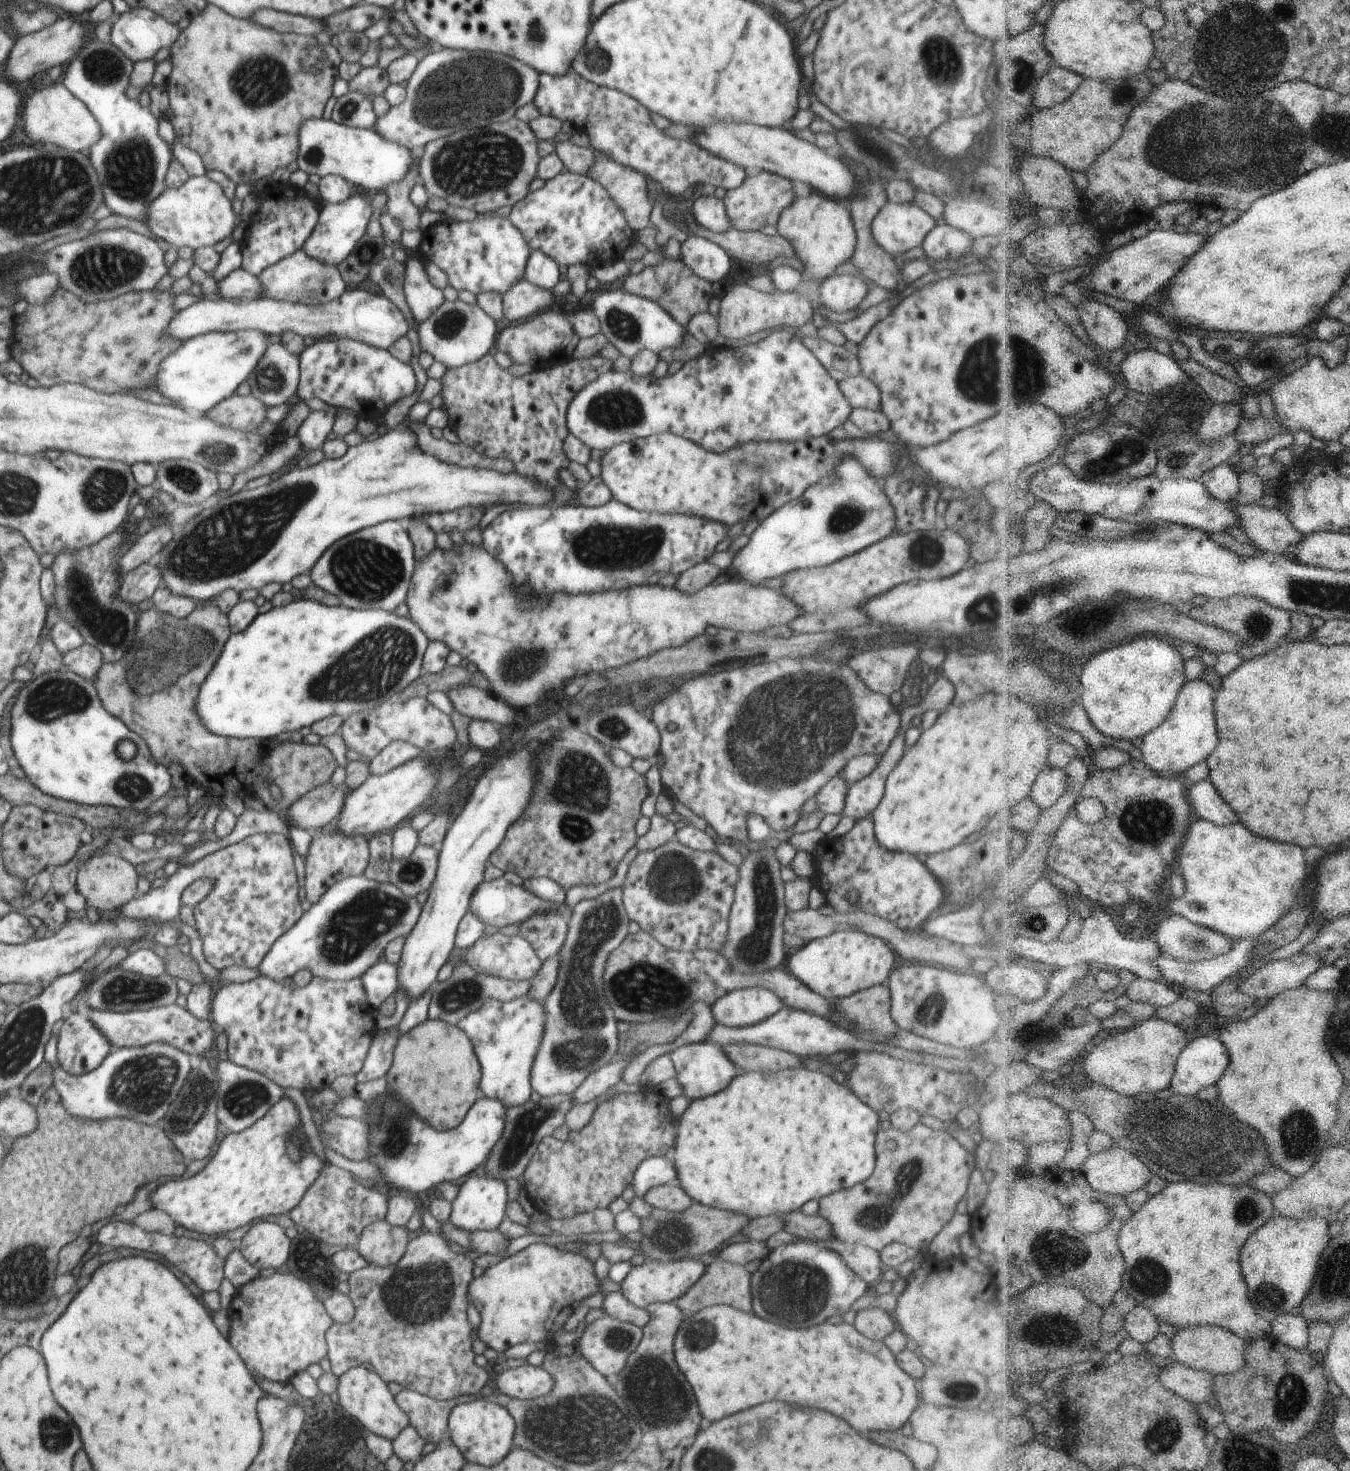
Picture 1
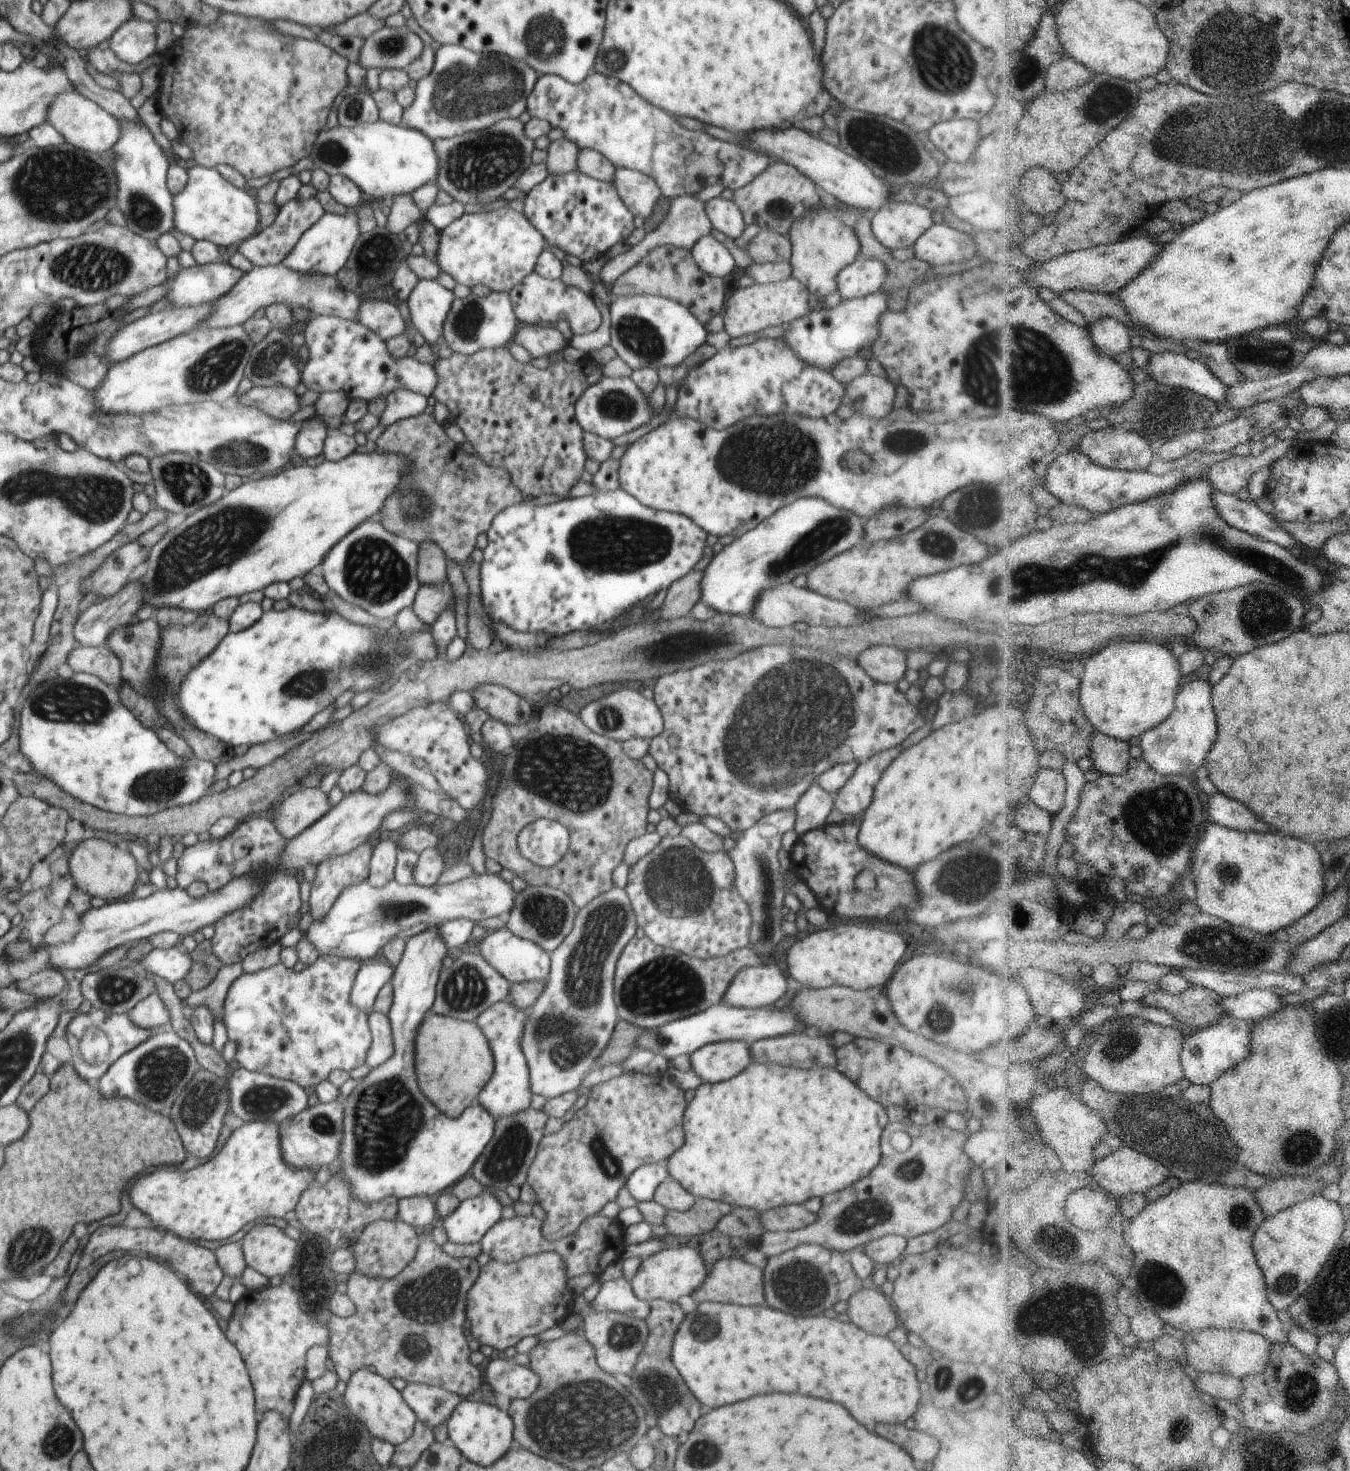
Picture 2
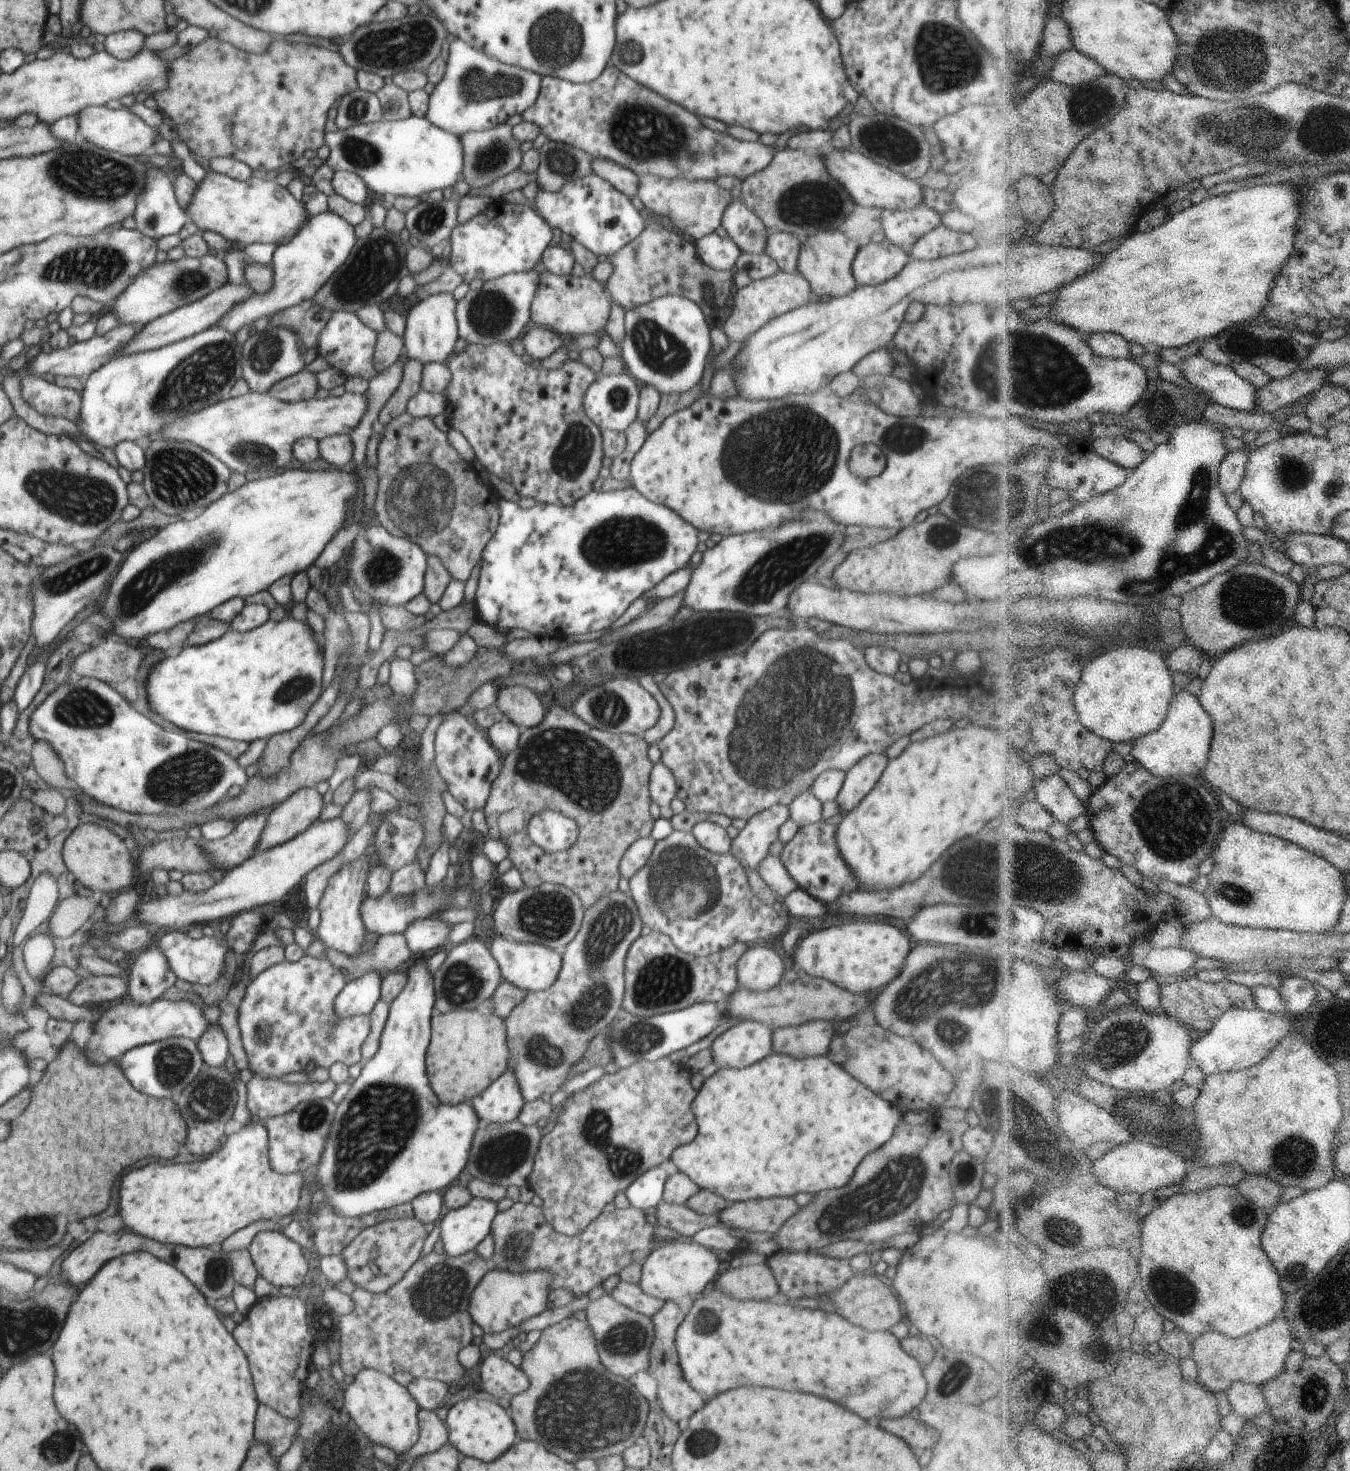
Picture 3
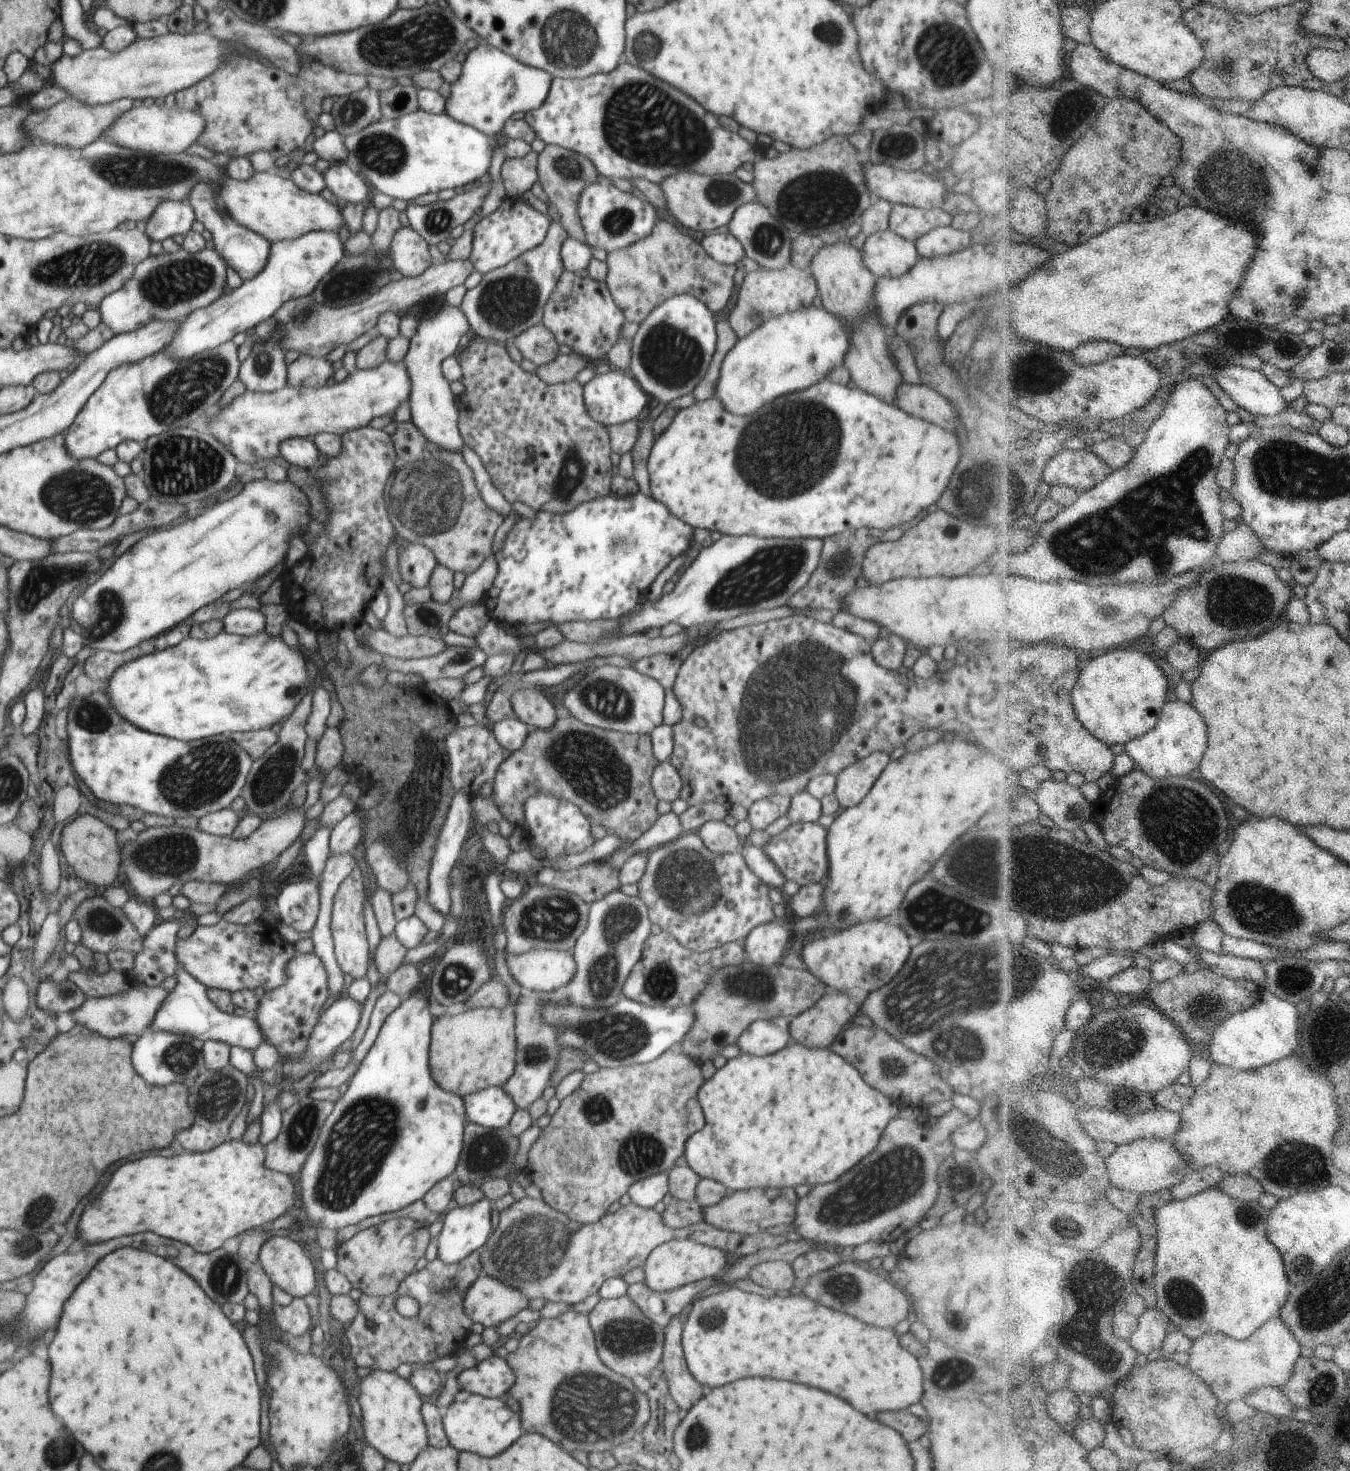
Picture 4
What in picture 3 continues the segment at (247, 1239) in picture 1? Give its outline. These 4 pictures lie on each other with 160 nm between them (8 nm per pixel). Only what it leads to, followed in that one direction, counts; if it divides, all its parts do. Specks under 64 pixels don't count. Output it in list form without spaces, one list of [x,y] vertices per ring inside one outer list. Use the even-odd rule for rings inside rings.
[[[260,1231],[248,1252],[258,1274],[274,1286],[297,1287],[304,1282],[313,1262],[306,1261],[302,1247],[286,1238],[282,1231]]]

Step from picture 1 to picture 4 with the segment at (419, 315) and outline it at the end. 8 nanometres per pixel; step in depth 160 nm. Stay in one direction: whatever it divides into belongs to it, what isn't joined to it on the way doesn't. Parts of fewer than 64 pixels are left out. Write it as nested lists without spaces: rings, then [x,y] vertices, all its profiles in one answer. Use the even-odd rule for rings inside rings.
[[[446,302],[434,316],[419,320],[414,336],[409,339],[409,349],[404,358],[407,375],[411,380],[408,405],[411,407],[412,422],[429,441],[460,454],[464,442],[458,431],[456,396],[452,394],[450,383],[442,374],[441,364],[444,359],[457,355],[458,342],[467,332],[470,333],[470,325],[463,310]]]

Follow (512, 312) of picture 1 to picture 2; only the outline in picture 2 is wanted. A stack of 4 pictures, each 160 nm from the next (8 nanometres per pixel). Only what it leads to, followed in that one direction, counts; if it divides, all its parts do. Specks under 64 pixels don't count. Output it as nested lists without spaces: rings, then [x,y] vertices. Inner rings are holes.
[[[532,272],[509,290],[508,294],[518,322],[526,325],[554,324],[559,320],[567,320],[574,335],[583,335],[594,332],[602,322],[602,316],[592,299],[593,294],[570,287],[561,279],[547,279]]]

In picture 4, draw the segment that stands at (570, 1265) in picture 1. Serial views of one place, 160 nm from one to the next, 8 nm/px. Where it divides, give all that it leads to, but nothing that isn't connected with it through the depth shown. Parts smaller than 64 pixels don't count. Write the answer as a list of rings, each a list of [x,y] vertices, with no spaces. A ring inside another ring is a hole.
[[[482,1267],[478,1276],[463,1298],[463,1309],[473,1322],[498,1328],[514,1315],[524,1315],[529,1298],[520,1289],[496,1280]]]

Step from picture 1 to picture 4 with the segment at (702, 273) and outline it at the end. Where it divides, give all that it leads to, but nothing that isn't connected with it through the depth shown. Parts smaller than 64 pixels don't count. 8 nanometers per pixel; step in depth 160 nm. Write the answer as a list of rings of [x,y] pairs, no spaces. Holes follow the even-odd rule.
[[[730,231],[706,234],[700,244],[708,256],[725,265],[735,265],[745,255],[742,244]]]

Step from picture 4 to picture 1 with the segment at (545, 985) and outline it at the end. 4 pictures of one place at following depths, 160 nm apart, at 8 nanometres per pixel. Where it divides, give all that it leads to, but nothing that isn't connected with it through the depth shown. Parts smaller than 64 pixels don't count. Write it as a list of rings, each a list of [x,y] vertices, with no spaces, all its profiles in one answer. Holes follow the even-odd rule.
[[[500,931],[494,935],[484,934],[472,946],[469,946],[464,962],[476,972],[484,973],[486,976],[500,977],[507,981],[532,980],[543,965],[532,945],[524,940],[524,937],[520,934],[506,936]]]

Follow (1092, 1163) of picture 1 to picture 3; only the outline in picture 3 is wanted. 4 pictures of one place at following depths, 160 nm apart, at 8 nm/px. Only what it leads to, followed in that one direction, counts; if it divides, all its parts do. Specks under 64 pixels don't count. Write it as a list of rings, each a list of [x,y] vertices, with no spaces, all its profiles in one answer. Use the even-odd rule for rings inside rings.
[[[1132,1140],[1130,1143],[1117,1145],[1104,1158],[1097,1160],[1093,1173],[1104,1187],[1116,1189],[1121,1195],[1126,1193],[1151,1193],[1174,1185],[1183,1184],[1192,1171],[1179,1153],[1168,1148],[1157,1147],[1144,1141]]]

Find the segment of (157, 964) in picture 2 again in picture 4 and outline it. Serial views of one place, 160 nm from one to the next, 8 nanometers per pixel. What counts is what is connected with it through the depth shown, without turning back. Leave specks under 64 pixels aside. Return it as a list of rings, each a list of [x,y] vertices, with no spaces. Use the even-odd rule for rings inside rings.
[[[222,919],[211,926],[198,925],[191,936],[176,939],[171,942],[171,947],[175,951],[175,957],[181,968],[189,972],[198,982],[208,989],[222,989],[229,993],[243,988],[254,990],[258,986],[263,987],[266,992],[283,985],[287,979],[287,962],[298,954],[292,943],[283,940],[274,927],[268,926],[262,920],[256,920],[247,925],[237,925]]]

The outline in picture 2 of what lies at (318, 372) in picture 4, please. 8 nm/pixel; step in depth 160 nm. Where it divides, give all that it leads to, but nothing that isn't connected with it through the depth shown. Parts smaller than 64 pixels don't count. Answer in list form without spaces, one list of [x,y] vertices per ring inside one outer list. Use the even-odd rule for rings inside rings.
[[[282,386],[252,387],[248,392],[240,395],[238,400],[244,406],[256,407],[268,416],[286,421],[300,410],[299,398],[294,389]]]

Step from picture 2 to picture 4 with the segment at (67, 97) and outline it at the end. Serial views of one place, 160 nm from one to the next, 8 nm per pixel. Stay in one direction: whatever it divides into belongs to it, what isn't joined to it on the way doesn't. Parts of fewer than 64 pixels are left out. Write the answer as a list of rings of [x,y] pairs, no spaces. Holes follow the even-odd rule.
[[[156,104],[151,106],[136,106],[132,107],[128,112],[121,114],[114,122],[112,127],[108,127],[102,134],[102,138],[106,138],[118,146],[125,149],[137,150],[140,152],[152,153],[155,155],[169,155],[172,153],[182,153],[191,144],[196,142],[204,132],[205,122],[203,117],[199,113],[181,109],[177,105],[172,108],[166,108],[162,106],[159,108]]]

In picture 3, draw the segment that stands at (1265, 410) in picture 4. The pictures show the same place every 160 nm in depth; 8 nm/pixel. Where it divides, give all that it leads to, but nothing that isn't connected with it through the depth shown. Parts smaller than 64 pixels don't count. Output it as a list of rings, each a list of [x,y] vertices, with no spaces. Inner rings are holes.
[[[1200,354],[1178,366],[1194,387],[1208,394],[1216,403],[1244,412],[1258,412],[1259,388],[1242,378],[1230,364],[1215,364]]]

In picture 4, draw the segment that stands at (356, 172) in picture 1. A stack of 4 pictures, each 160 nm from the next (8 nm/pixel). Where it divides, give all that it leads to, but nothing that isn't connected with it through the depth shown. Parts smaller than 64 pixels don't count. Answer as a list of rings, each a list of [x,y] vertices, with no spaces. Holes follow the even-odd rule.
[[[420,108],[397,119],[382,118],[356,134],[343,137],[343,141],[348,150],[348,158],[344,163],[358,170],[366,178],[371,190],[388,194],[393,199],[407,200],[409,203],[427,192],[436,194],[445,188],[460,188],[484,176],[490,166],[494,143],[487,134],[470,125],[456,122],[446,113],[435,115]]]

